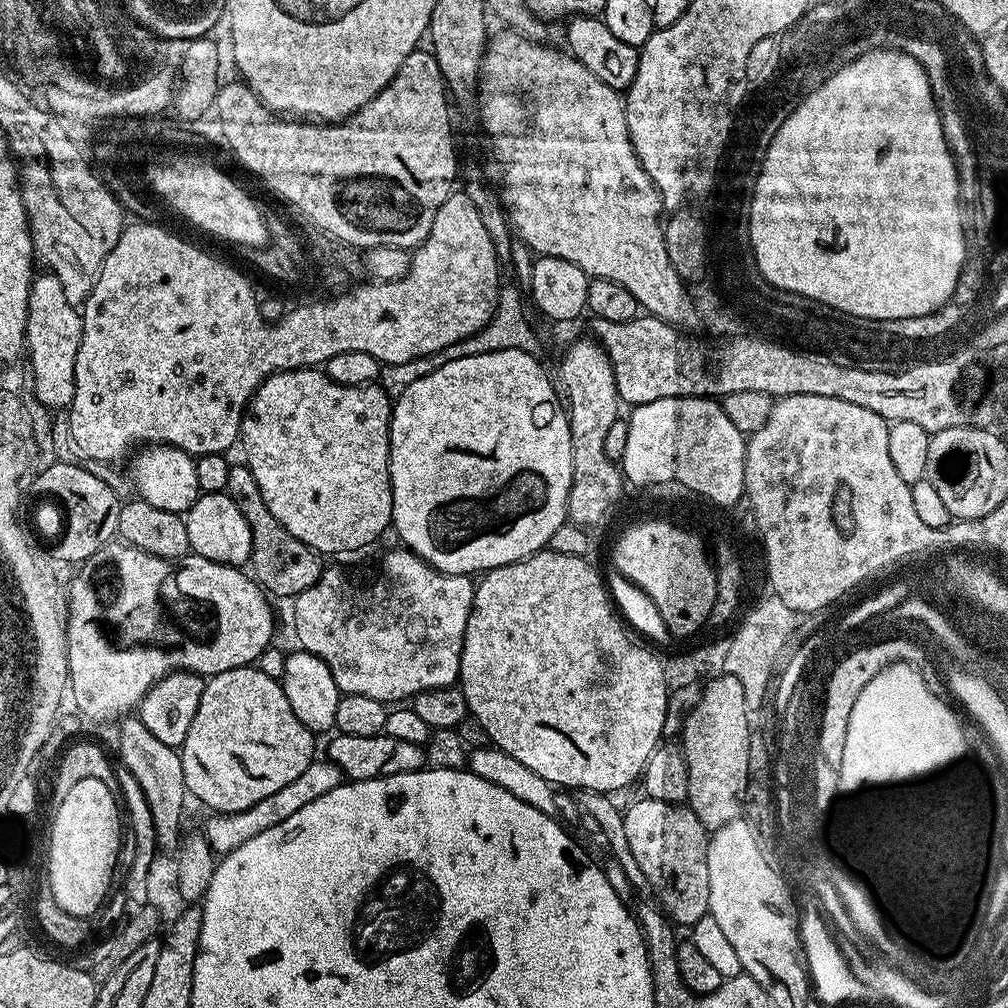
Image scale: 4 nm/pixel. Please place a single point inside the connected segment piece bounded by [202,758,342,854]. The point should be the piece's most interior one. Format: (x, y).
(225, 832)

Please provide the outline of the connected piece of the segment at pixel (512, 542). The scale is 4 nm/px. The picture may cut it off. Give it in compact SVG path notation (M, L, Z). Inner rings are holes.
M518 349L494 350L490 353L474 354L472 357L458 358L457 361L448 362L441 369L434 370L427 376L418 378L412 385L404 388L400 396L395 397L392 405L392 423L388 426L388 469L390 470L390 478L392 479L392 523L391 527L396 528L396 532L400 535L399 543L412 552L415 556L421 556L430 566L437 568L439 572L446 574L458 574L459 576L471 577L472 572L475 574L483 574L492 568L501 568L507 564L513 564L519 560L524 560L527 556L533 556L535 552L547 549L548 544L556 536L556 531L568 520L568 495L570 494L570 486L572 485L572 443L570 442L570 426L568 425L568 414L565 405L562 403L561 397L558 395L557 385L550 377L544 373L544 368L538 362L539 359L530 353L524 353Z

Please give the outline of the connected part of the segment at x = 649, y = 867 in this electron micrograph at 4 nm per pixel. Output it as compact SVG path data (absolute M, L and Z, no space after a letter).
M639 799L623 809L630 850L638 866L642 866L642 874L646 874L648 888L656 891L655 899L662 905L668 919L677 925L690 926L698 922L698 918L709 915L709 833L702 822L698 822L692 809L684 804Z

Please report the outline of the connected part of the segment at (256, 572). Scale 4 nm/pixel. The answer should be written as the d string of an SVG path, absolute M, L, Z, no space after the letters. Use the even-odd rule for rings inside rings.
M232 464L227 486L228 497L242 510L242 518L250 528L252 535L252 558L250 575L269 597L288 596L294 598L302 594L302 590L310 590L314 582L318 582L322 571L321 553L316 552L306 542L298 542L292 534L276 518L270 514L266 502L262 502L262 494L258 490L258 482L254 482L254 474L250 474L247 464Z

